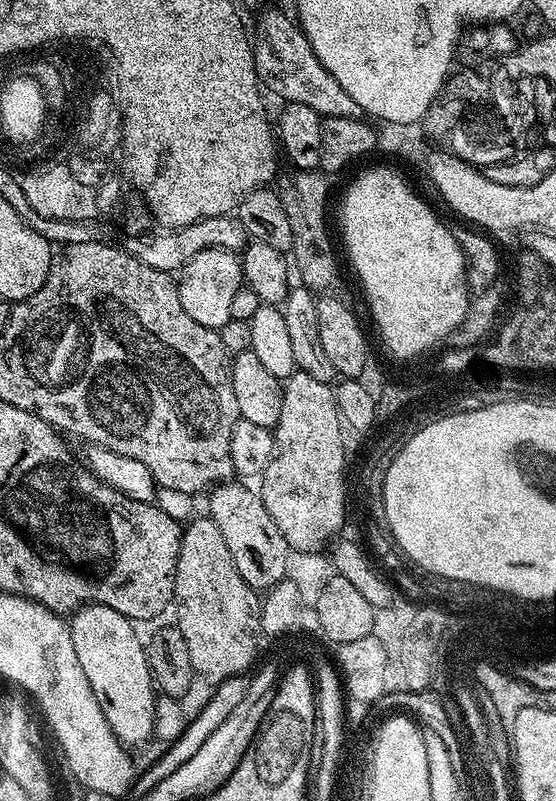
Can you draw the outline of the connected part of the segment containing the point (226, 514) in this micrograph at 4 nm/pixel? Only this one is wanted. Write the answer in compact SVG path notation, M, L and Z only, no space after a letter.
M240 482L218 484L209 491L208 516L220 529L222 538L226 539L235 568L242 574L243 580L262 592L287 577L290 549L278 526L274 525L259 493L236 483Z

